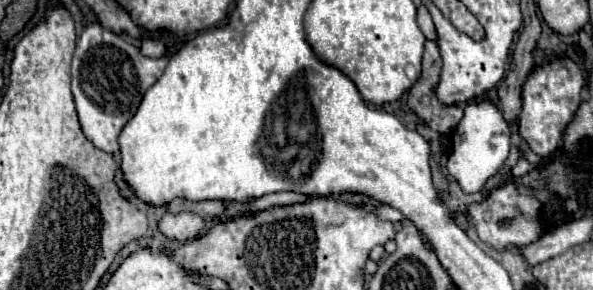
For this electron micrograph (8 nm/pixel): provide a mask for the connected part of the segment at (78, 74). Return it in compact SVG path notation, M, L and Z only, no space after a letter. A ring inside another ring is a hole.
M90 23L78 37L72 61L72 95L80 119L80 127L88 141L106 153L118 153L118 133L136 113L144 91L162 75L169 57L144 57L138 47L126 43L120 35Z

